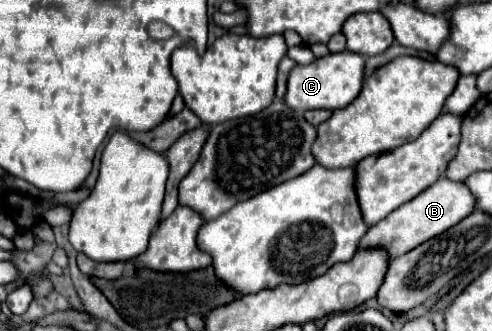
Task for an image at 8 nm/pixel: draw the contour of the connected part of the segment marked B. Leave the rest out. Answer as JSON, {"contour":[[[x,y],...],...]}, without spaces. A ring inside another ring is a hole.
{"contour":[[[442,176],[440,180],[436,180],[436,184],[432,184],[432,188],[426,188],[420,196],[416,196],[416,200],[410,200],[402,208],[394,210],[382,222],[370,226],[366,236],[360,242],[360,248],[382,246],[390,252],[392,258],[398,258],[398,256],[406,254],[410,248],[416,248],[422,242],[426,242],[434,236],[440,236],[442,232],[446,232],[448,228],[452,228],[454,224],[464,220],[468,214],[472,214],[474,208],[476,208],[476,198],[468,190],[468,186],[464,182],[454,182],[454,180],[448,180],[446,176]]]}

